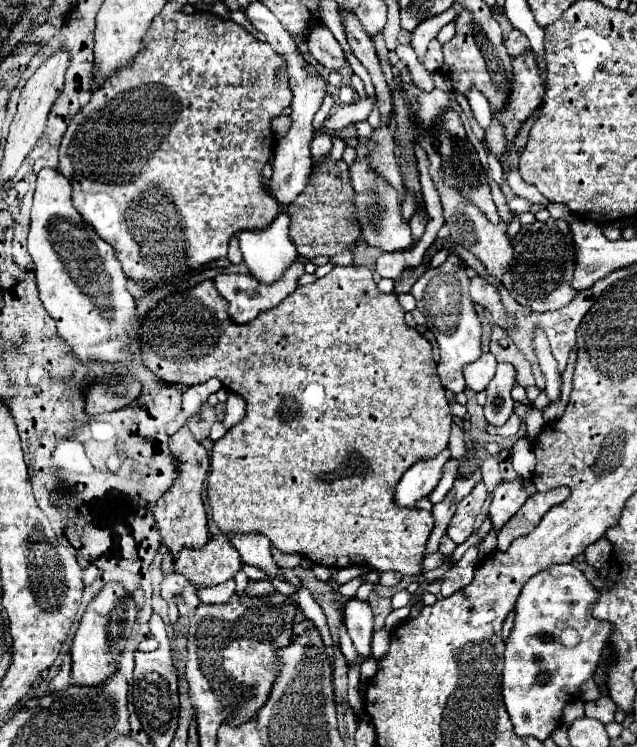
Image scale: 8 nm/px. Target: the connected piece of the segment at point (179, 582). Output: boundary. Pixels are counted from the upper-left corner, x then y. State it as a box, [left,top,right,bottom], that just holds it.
[160,573,188,624]

